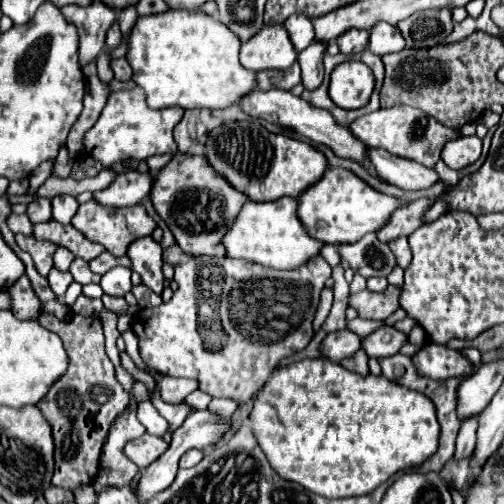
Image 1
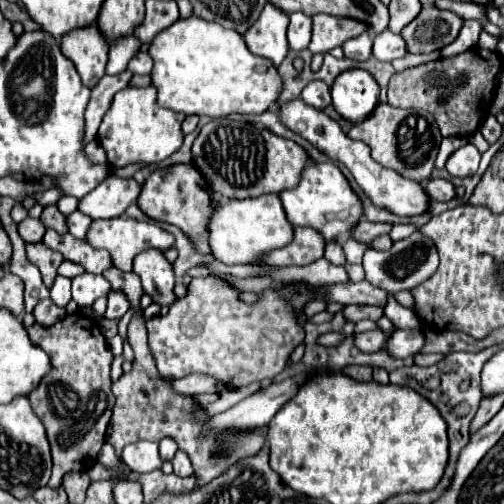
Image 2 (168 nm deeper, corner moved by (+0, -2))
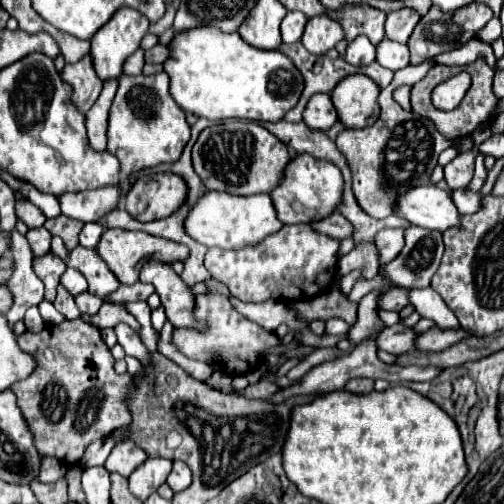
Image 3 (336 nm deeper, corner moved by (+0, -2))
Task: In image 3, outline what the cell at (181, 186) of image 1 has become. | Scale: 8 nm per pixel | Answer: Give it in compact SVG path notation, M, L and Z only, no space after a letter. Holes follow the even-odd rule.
M174 173L140 177L126 195L126 211L138 221L156 221L174 213L186 199L186 183Z

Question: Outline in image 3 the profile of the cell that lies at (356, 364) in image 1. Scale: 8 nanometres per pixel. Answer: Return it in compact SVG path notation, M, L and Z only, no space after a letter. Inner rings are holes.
M350 379L344 385L344 391L348 393L356 393L356 395L366 395L374 391L374 381L372 379Z

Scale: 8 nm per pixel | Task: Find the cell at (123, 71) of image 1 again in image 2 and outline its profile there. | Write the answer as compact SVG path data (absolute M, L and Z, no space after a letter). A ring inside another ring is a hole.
M146 51L136 53L130 59L130 63L128 63L128 71L136 73L136 75L150 75L150 71L152 71L152 59L150 59L150 55Z

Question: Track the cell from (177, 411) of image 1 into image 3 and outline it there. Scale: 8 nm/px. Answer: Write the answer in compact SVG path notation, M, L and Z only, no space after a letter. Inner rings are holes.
M146 459L128 479L130 479L130 491L140 499L146 501L156 489L166 481L168 473L172 469L172 461L168 459Z

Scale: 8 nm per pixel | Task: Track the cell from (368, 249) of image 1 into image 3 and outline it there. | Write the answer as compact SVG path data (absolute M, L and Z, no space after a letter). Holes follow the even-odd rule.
M410 225L406 229L406 245L402 253L386 265L384 273L398 287L422 289L430 285L444 253L442 235L438 231L428 231L424 227Z

